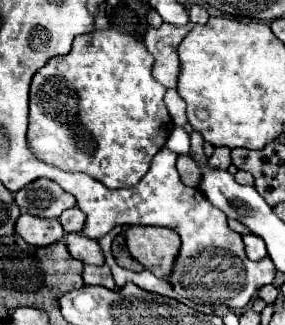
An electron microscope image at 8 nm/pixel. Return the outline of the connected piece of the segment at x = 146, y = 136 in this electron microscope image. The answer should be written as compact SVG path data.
M93 30L89 34L81 34L81 36L75 36L73 40L73 48L69 54L65 56L55 56L51 58L41 70L35 72L33 80L31 80L31 94L29 94L29 132L27 132L27 138L29 138L29 148L31 152L51 164L51 166L57 166L65 172L85 172L89 176L93 176L95 180L103 182L107 188L125 188L125 186L135 186L149 170L149 164L151 164L151 158L165 146L165 140L167 136L171 134L171 128L173 128L173 122L171 122L171 116L167 112L167 106L163 102L163 96L165 96L165 86L159 84L153 76L151 76L151 68L153 68L153 56L147 52L145 44L141 40L137 40L135 36L131 34L123 34L123 32L117 32L117 30Z

